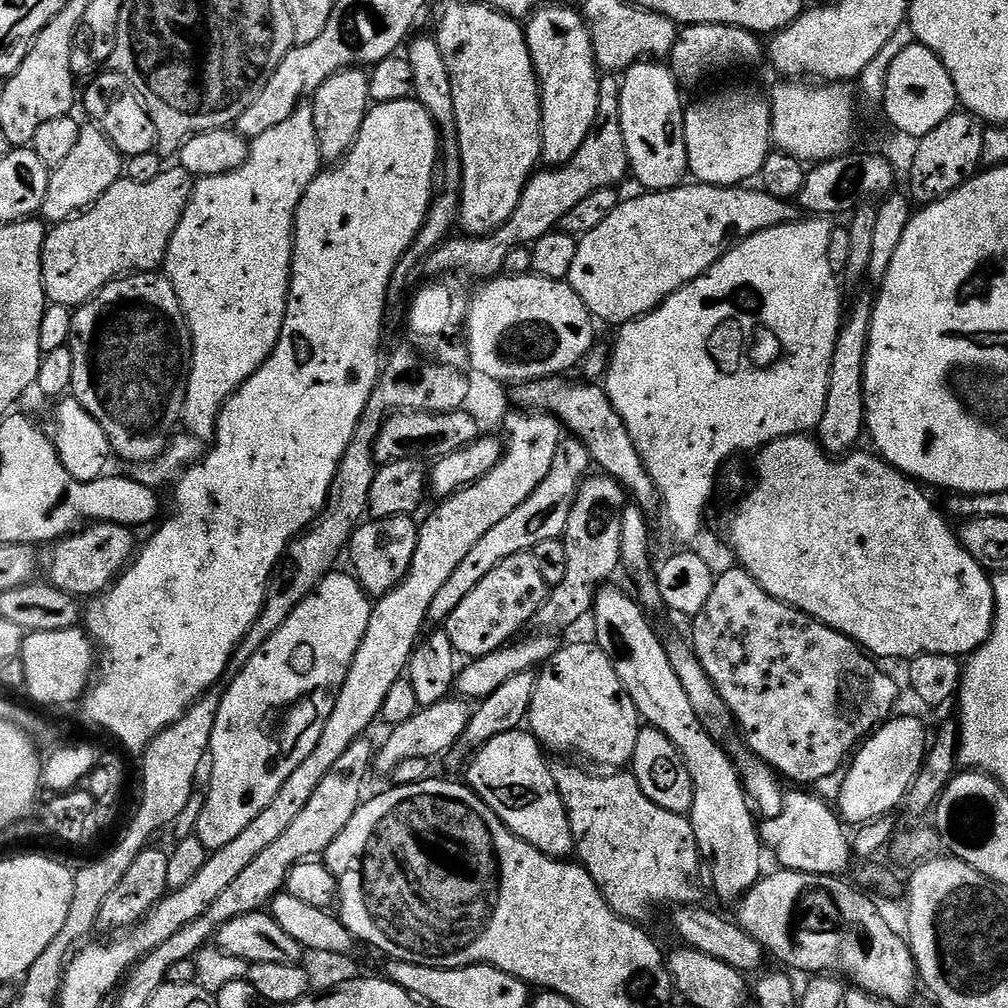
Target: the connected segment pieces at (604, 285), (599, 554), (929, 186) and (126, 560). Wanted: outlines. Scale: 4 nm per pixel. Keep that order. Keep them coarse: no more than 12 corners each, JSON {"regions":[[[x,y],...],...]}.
{"regions":[[[756,186],[648,190],[579,237],[597,321],[652,312],[801,209]],[[592,474],[562,537],[566,578],[535,627],[561,634],[621,567],[626,489]],[[957,110],[919,137],[909,190],[946,198],[981,171],[985,125]],[[89,523],[42,556],[47,583],[95,598],[128,567],[133,529]]]}

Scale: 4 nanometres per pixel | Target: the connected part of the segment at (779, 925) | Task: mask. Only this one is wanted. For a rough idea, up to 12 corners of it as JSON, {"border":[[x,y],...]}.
{"border":[[777,870],[735,919],[769,957],[894,1006],[907,939],[844,878]]}

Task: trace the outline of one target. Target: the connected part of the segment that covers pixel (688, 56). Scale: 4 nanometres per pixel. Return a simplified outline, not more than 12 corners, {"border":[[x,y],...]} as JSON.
{"border":[[689,24],[670,53],[681,85],[762,60],[762,40],[729,24]]}

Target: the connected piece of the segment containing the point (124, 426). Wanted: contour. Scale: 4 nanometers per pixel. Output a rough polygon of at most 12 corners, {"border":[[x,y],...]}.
{"border":[[160,270],[73,311],[71,395],[133,465],[184,415],[192,337]]}

